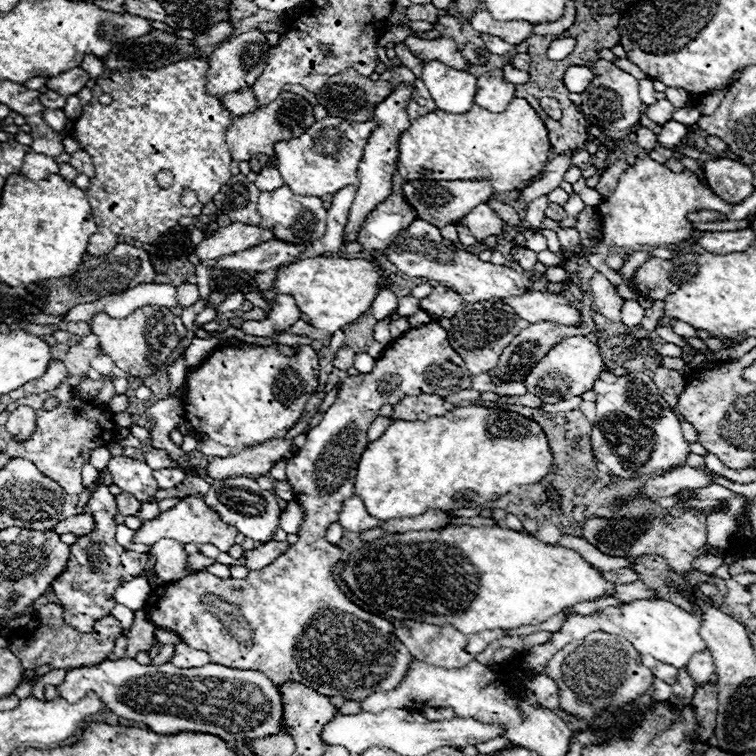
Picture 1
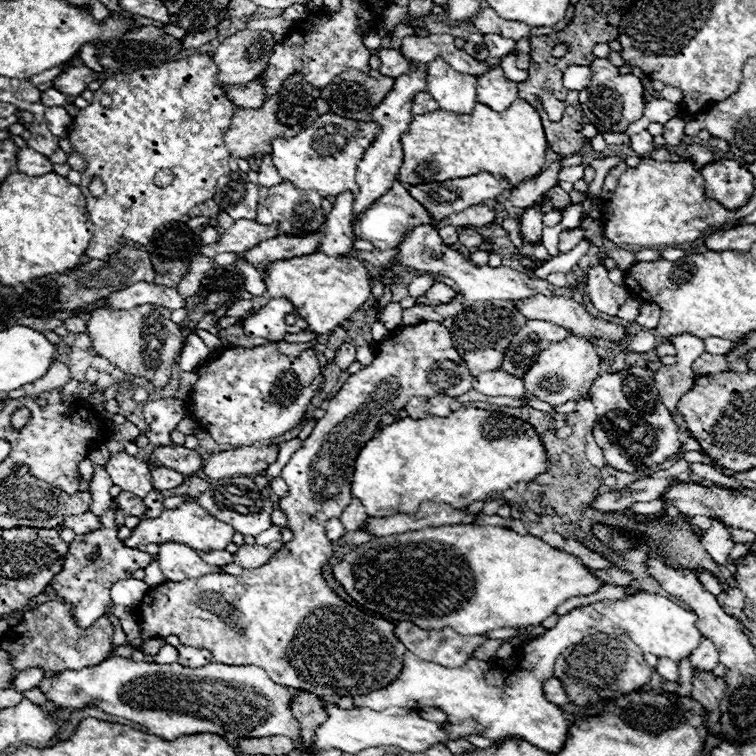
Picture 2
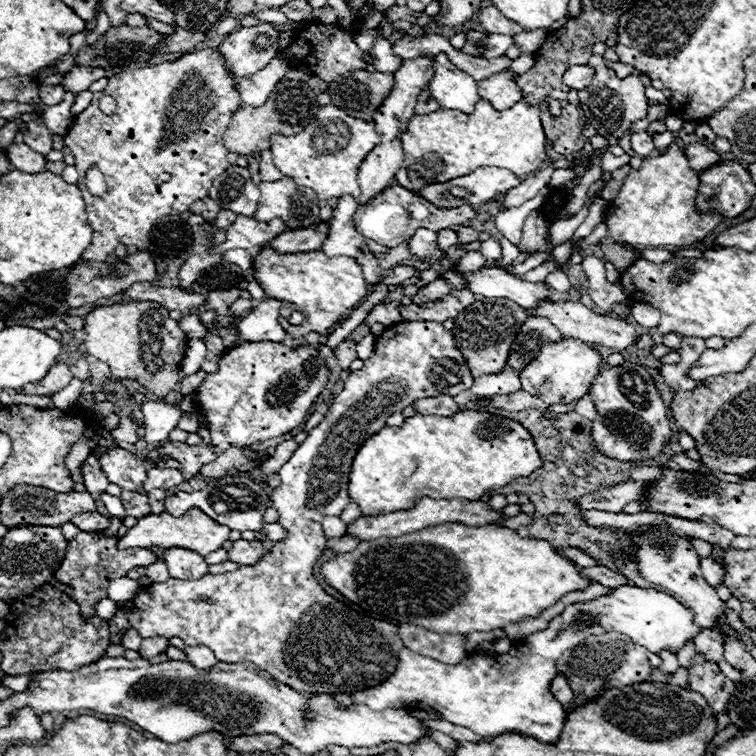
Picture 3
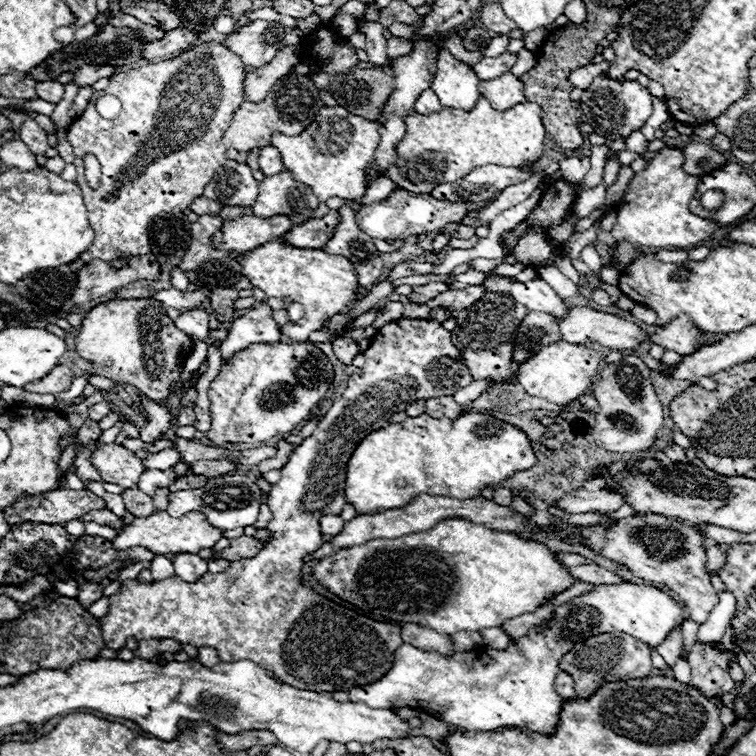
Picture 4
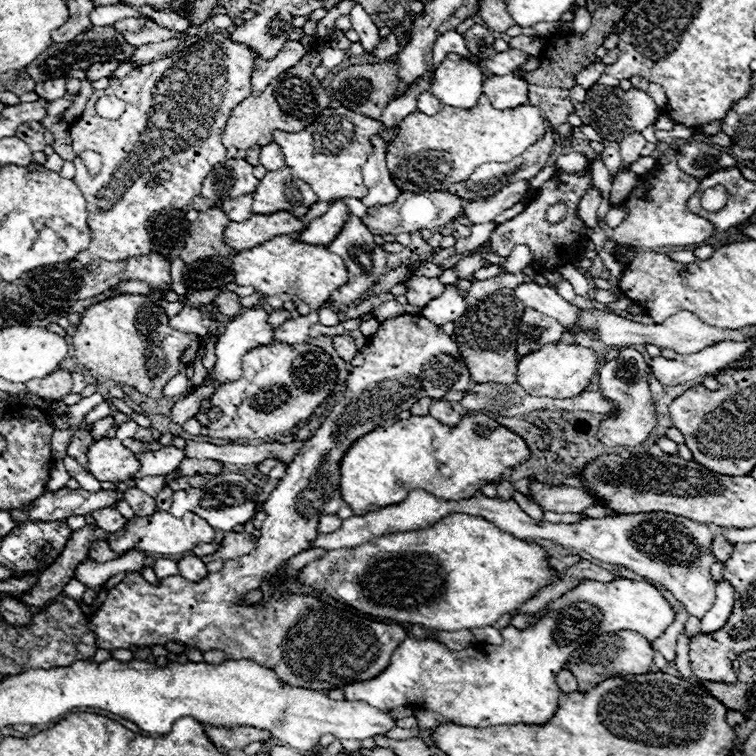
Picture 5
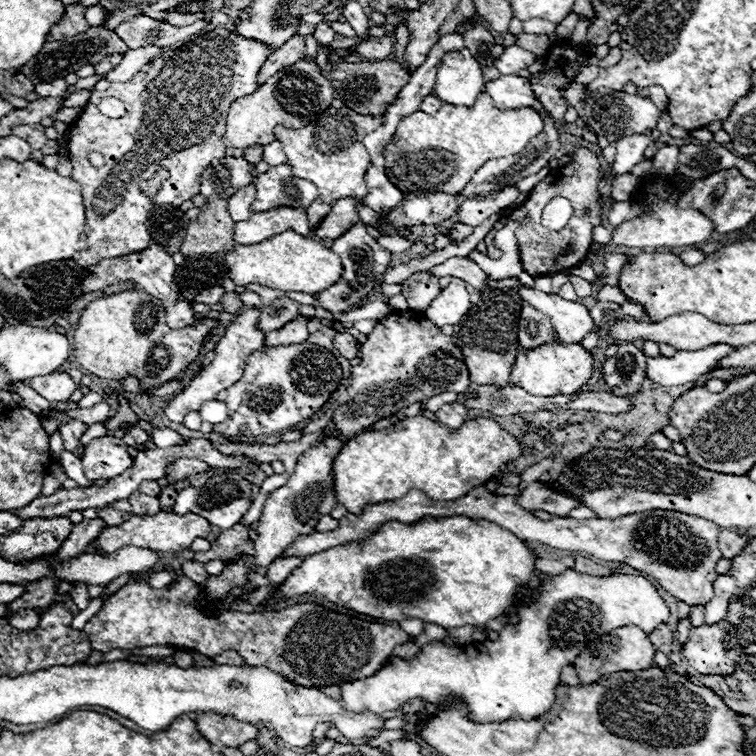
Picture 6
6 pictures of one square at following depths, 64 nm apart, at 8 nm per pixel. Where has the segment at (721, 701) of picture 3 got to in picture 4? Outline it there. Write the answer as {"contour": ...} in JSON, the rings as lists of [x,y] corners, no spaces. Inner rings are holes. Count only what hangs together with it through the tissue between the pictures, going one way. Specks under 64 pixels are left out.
{"contour":[[[696,642],[688,652],[688,662],[692,668],[692,686],[702,690],[708,698],[720,702],[718,692],[732,690],[730,678],[730,662],[734,660],[732,650],[722,646],[710,646],[704,642]]]}

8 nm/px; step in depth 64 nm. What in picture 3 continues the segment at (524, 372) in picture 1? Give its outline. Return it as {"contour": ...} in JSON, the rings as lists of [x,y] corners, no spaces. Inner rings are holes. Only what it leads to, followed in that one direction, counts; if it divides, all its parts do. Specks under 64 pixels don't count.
{"contour":[[[528,316],[514,338],[508,356],[508,366],[520,372],[528,362],[532,362],[538,356],[538,352],[546,344],[558,342],[562,338],[564,336],[560,334],[560,330],[546,316]]]}

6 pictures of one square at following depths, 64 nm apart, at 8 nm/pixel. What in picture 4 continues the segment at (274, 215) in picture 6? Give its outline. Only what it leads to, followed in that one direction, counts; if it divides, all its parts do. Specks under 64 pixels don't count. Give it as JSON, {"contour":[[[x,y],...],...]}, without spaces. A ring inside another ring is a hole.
{"contour":[[[250,214],[238,220],[230,220],[222,226],[222,244],[218,248],[248,252],[256,246],[280,238],[292,230],[292,226],[292,220],[284,214],[276,214],[272,218],[256,218]]]}

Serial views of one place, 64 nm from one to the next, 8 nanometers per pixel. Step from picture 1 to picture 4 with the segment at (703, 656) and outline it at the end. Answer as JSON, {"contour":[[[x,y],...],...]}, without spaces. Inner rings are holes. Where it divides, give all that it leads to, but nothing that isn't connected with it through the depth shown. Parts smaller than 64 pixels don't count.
{"contour":[[[724,590],[718,594],[718,604],[714,610],[708,614],[708,620],[700,624],[698,630],[698,640],[702,642],[712,642],[712,644],[722,644],[730,638],[730,620],[736,614],[736,600],[730,590]]]}

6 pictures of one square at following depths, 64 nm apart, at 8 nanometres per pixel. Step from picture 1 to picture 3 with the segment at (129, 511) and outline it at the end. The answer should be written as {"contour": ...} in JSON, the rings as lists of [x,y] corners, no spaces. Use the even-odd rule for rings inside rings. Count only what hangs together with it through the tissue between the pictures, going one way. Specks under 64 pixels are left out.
{"contour":[[[122,492],[120,496],[124,508],[126,508],[126,514],[128,516],[134,516],[134,518],[142,518],[142,516],[148,516],[152,510],[148,506],[148,496],[146,494],[136,494],[136,492]]]}

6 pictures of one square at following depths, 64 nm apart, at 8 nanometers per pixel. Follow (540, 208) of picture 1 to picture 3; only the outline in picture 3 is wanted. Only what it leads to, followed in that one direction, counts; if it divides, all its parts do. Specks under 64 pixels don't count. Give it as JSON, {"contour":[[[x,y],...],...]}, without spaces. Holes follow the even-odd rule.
{"contour":[[[536,210],[532,212],[522,228],[522,240],[518,244],[520,252],[532,256],[532,254],[544,254],[548,252],[548,242],[546,242],[546,220],[544,216]]]}

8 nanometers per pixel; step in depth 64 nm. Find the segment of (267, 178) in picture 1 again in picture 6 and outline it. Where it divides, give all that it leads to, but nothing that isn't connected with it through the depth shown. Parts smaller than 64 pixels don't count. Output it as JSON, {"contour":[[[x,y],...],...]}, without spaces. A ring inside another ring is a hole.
{"contour":[[[274,140],[274,142],[270,142],[270,144],[264,146],[262,160],[268,162],[270,166],[278,166],[278,164],[286,164],[288,162],[288,158],[284,154],[284,148],[282,148],[282,144],[278,140]]]}

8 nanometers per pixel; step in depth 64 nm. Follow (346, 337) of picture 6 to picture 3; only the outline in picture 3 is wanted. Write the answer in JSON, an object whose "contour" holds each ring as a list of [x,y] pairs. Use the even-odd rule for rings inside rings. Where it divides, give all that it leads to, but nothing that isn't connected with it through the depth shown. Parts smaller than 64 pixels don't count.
{"contour":[[[342,340],[336,348],[334,348],[334,356],[340,364],[342,370],[348,370],[350,368],[350,362],[356,358],[356,342],[352,340]]]}

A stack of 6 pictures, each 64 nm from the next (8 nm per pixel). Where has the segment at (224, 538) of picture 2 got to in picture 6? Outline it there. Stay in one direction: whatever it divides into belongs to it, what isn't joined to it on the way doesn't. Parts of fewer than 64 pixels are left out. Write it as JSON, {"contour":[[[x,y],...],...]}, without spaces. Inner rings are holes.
{"contour":[[[160,512],[154,516],[132,516],[128,522],[120,526],[108,526],[104,528],[98,538],[92,542],[94,550],[104,550],[104,552],[114,552],[122,546],[142,546],[142,548],[152,548],[158,552],[182,552],[190,548],[194,538],[202,536],[206,538],[210,532],[210,522],[196,516],[196,514],[170,514],[170,512]]]}

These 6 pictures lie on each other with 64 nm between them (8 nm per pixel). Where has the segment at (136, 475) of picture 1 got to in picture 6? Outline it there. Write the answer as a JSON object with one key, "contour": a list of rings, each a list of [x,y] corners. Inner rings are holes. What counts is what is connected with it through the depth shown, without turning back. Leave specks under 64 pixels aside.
{"contour":[[[116,436],[94,438],[84,448],[82,470],[88,480],[116,478],[130,466],[132,466],[132,458],[122,438],[116,438]]]}

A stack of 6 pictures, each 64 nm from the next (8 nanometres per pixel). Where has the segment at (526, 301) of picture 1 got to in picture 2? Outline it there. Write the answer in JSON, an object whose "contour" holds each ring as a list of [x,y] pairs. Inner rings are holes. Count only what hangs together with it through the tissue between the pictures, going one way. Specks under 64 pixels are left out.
{"contour":[[[536,294],[528,298],[528,302],[516,302],[520,314],[532,320],[548,320],[556,322],[556,326],[562,326],[570,330],[574,336],[586,338],[586,340],[606,340],[606,342],[622,342],[628,336],[628,328],[594,318],[582,304],[574,302],[572,298],[564,296],[542,296]]]}

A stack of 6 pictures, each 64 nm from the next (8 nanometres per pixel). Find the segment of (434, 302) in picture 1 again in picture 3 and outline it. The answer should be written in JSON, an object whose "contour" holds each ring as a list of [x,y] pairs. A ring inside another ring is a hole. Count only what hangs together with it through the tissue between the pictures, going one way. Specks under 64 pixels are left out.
{"contour":[[[434,280],[430,282],[428,286],[420,288],[416,296],[412,296],[412,302],[414,304],[422,304],[422,302],[432,302],[432,300],[438,300],[440,296],[444,294],[450,294],[450,286],[444,282],[444,280]]]}

